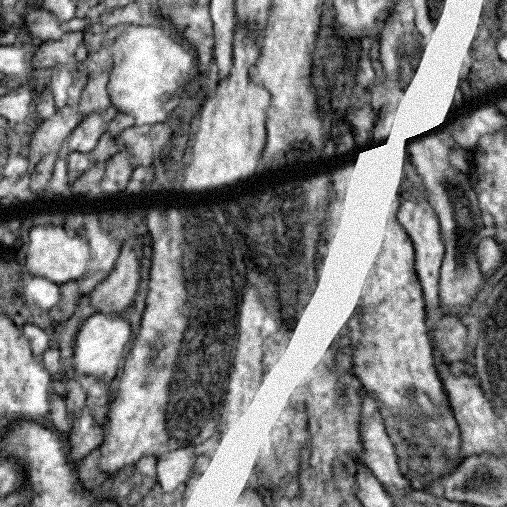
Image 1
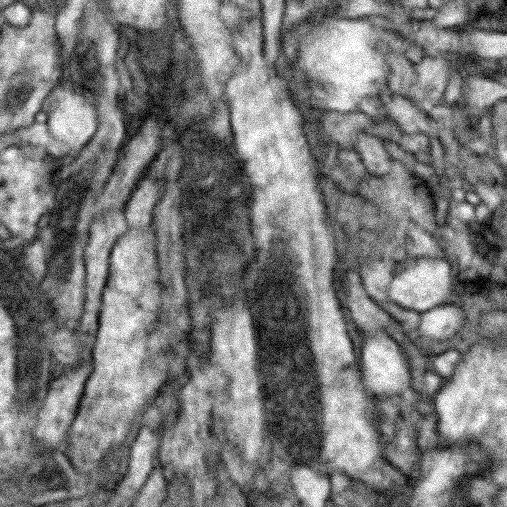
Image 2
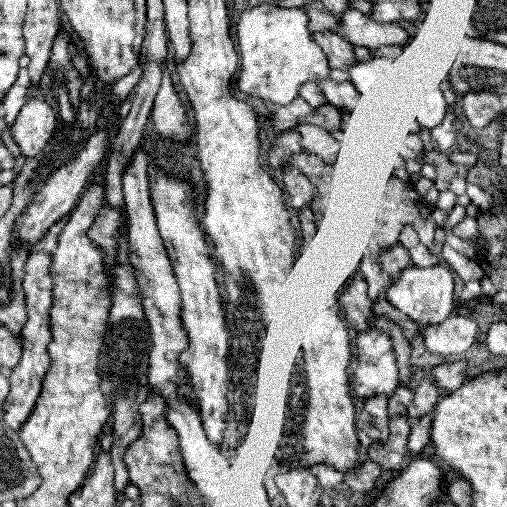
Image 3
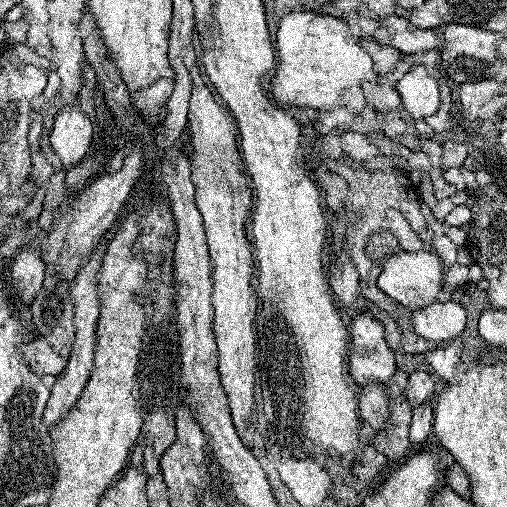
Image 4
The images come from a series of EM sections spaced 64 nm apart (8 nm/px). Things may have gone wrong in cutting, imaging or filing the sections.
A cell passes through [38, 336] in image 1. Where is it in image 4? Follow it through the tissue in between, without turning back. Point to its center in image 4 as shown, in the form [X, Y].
[443, 361]

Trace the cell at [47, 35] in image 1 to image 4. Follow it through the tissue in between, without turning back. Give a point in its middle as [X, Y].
[430, 15]

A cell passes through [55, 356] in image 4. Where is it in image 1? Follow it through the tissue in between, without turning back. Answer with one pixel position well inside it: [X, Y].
[448, 334]

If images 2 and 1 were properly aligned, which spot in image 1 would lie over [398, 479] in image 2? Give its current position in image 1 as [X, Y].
[92, 462]

